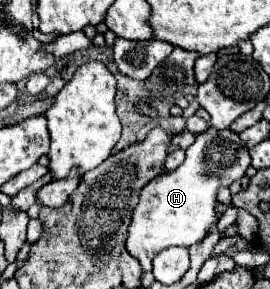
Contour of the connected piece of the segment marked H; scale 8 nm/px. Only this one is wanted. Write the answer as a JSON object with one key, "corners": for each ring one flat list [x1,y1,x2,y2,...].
{"corners":[[209,129,195,137,195,143,187,149,187,159,175,171,165,171,151,179,139,193,139,203,133,209,129,225,127,251,139,259,145,271,151,271,153,257,167,247,191,247,201,243,209,229,219,223,217,191,245,177,251,165,249,151,243,147,237,133,231,129]]}

